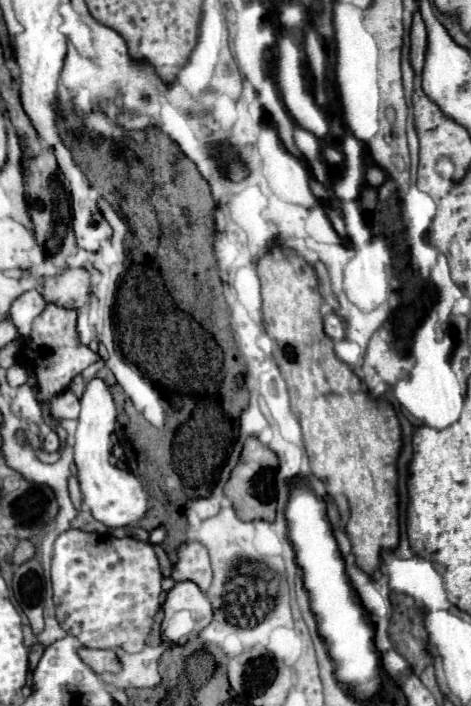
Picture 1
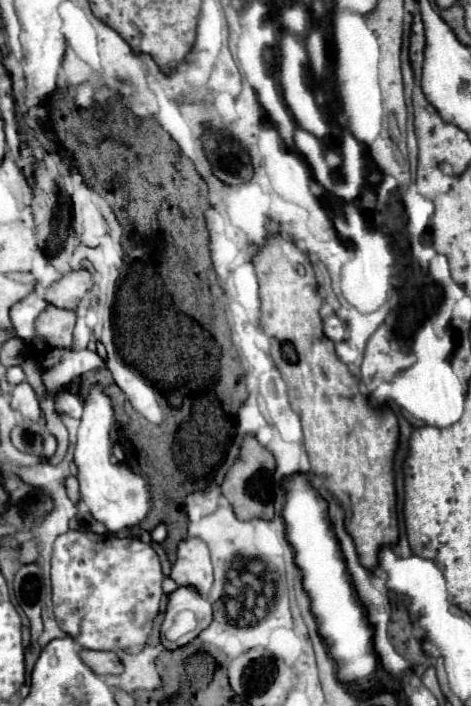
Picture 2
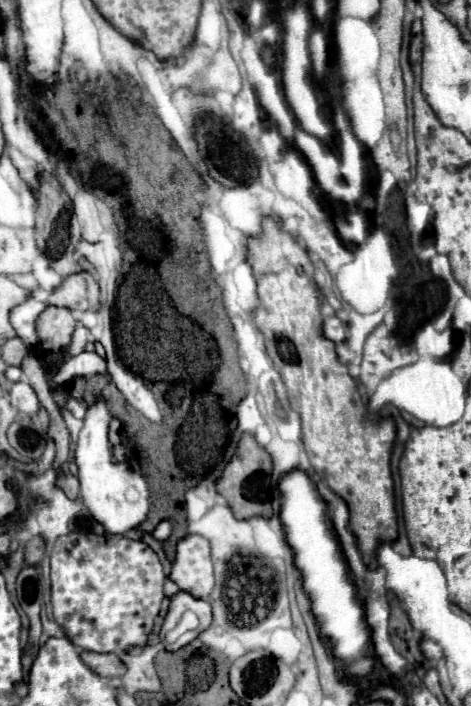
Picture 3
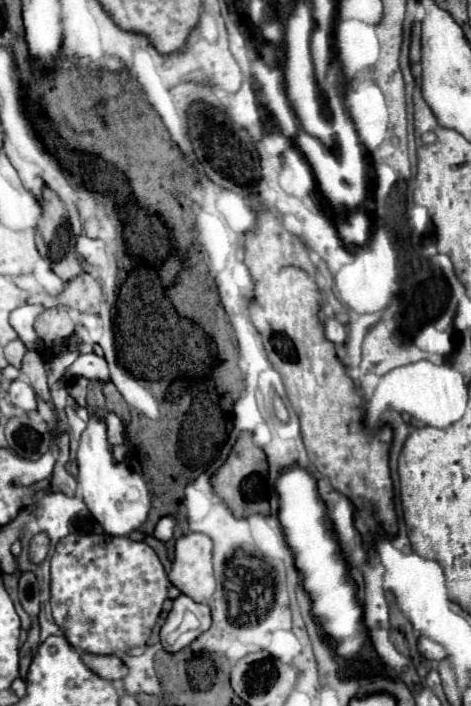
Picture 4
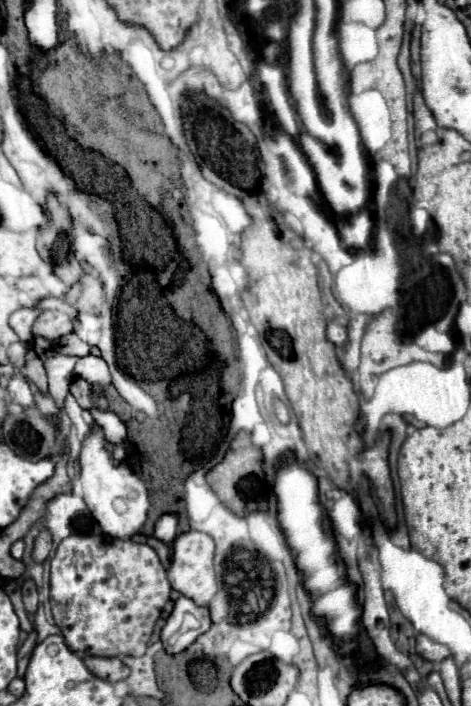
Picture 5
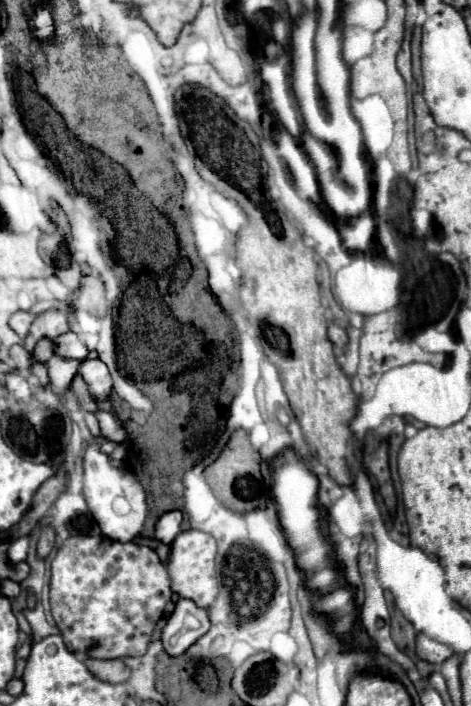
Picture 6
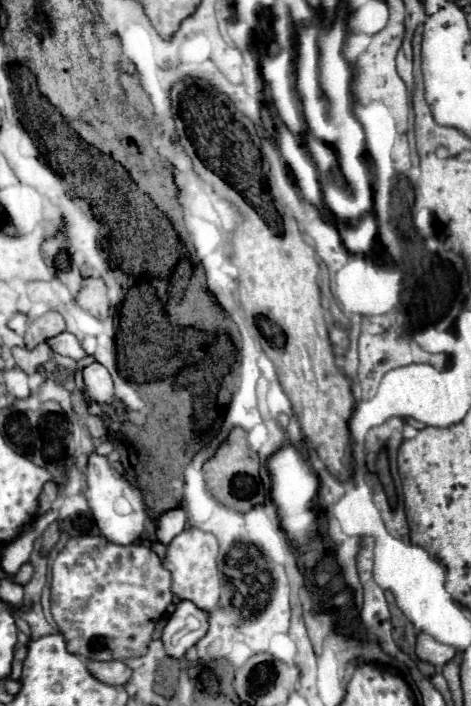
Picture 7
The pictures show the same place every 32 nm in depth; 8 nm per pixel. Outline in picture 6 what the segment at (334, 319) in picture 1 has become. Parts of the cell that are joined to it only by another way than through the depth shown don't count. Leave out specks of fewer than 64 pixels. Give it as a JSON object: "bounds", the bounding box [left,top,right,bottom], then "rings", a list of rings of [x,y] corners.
{"bounds":[328,324,348,348],"rings":[[[332,324],[330,330],[328,330],[328,334],[330,334],[330,340],[332,340],[334,346],[338,346],[338,348],[346,348],[346,344],[348,344],[348,336],[346,336],[346,330],[344,330],[344,328]]]}

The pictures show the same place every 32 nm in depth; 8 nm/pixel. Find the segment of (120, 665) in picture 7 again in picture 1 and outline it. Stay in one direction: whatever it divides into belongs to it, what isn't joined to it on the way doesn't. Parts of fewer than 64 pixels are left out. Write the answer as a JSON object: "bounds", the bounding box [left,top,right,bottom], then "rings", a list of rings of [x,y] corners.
{"bounds":[78,648,122,674],"rings":[[[80,648],[78,650],[80,658],[84,664],[88,664],[96,674],[104,672],[120,672],[122,666],[118,662],[118,656],[112,650],[90,650],[90,648]]]}

